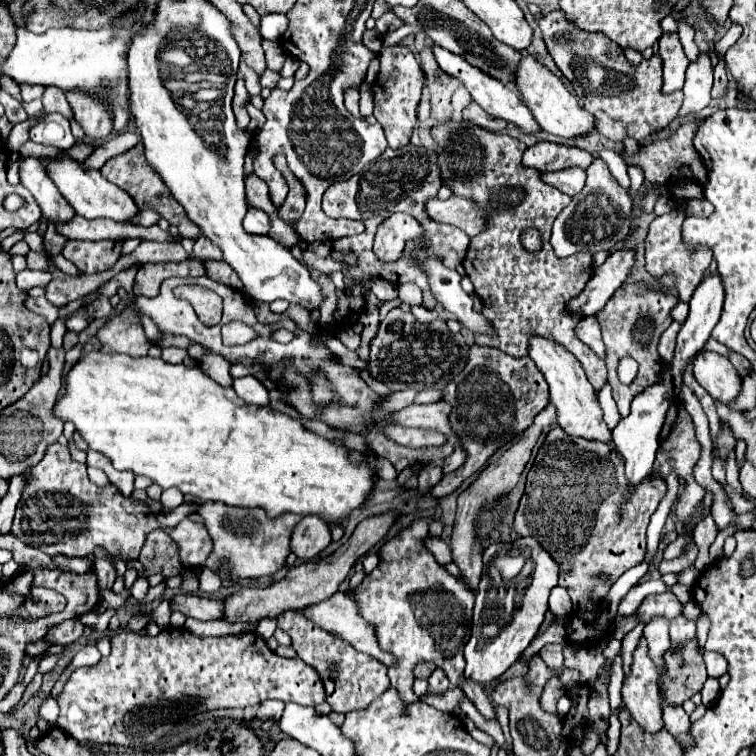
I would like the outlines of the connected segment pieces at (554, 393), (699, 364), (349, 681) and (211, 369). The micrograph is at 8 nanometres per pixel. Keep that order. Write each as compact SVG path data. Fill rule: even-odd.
M541 336L531 338L529 346L529 358L537 364L537 368L543 372L549 392L551 392L551 404L557 408L557 424L569 434L569 436L579 436L585 440L601 440L605 444L613 444L611 440L611 430L603 422L603 412L599 408L595 388L589 384L581 364L577 358L573 358L571 352L567 352L561 344L551 342Z
M701 352L695 358L693 372L697 382L711 394L713 400L731 404L741 392L741 376L729 358L717 352Z
M285 612L277 616L277 626L287 632L293 640L293 648L297 650L299 658L313 666L317 674L321 676L321 682L325 686L327 702L333 712L343 712L347 714L349 710L359 710L369 706L369 702L377 700L381 692L389 688L389 678L387 678L387 668L375 660L369 654L357 652L349 642L343 638L337 638L335 634L329 634L325 630L319 630L313 622L303 618L303 612Z
M205 352L197 362L199 362L199 368L203 370L203 374L207 374L217 384L223 384L223 386L233 384L233 378L229 376L231 364L223 356L213 354L213 352Z

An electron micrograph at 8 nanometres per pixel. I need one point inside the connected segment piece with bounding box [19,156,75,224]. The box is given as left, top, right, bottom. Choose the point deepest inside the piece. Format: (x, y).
(33, 176)

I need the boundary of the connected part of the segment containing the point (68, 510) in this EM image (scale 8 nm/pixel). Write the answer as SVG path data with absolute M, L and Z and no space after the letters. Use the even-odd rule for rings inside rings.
M55 442L49 446L45 458L35 468L31 468L31 472L27 472L27 484L21 492L21 504L17 504L11 534L23 542L29 542L29 546L37 546L49 556L61 554L67 558L87 558L97 546L101 546L109 556L121 556L121 560L137 560L147 534L157 528L163 526L157 522L157 512L149 506L147 500L127 498L111 484L105 488L95 486L87 478L87 466L75 462L69 454L69 448Z

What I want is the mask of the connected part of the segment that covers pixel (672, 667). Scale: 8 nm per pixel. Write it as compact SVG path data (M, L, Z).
M697 640L685 646L671 646L665 652L665 672L661 676L661 692L673 706L683 704L697 694L707 680L703 650Z

